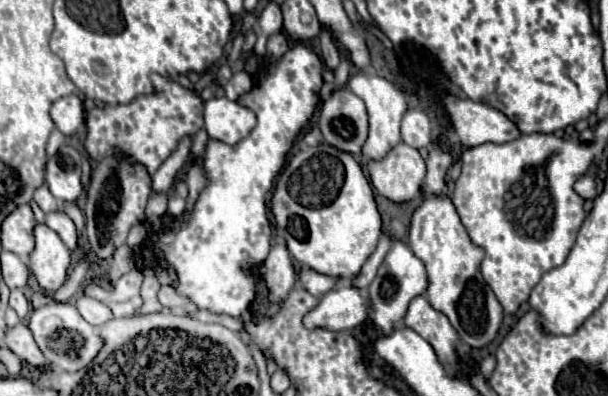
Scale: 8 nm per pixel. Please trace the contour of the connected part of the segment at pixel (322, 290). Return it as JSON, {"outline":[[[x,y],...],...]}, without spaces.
{"outline":[[[303,269],[301,275],[299,275],[299,283],[303,289],[307,289],[311,295],[315,297],[321,297],[325,295],[327,291],[331,291],[337,283],[335,277],[327,277],[327,275],[321,275],[321,273],[315,273],[311,269]]]}

